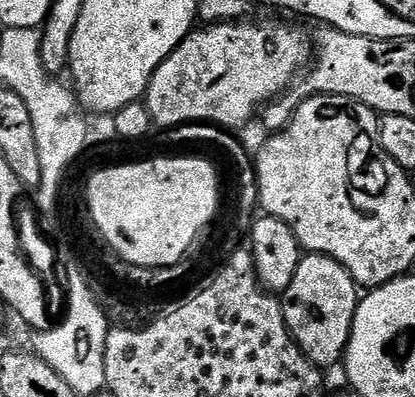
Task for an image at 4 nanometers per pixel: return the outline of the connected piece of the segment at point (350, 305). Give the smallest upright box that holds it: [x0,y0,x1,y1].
[283,253,358,369]

